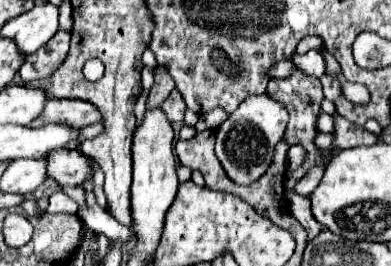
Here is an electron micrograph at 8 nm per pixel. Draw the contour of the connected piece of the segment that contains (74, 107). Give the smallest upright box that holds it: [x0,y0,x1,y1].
[30,99,100,127]

